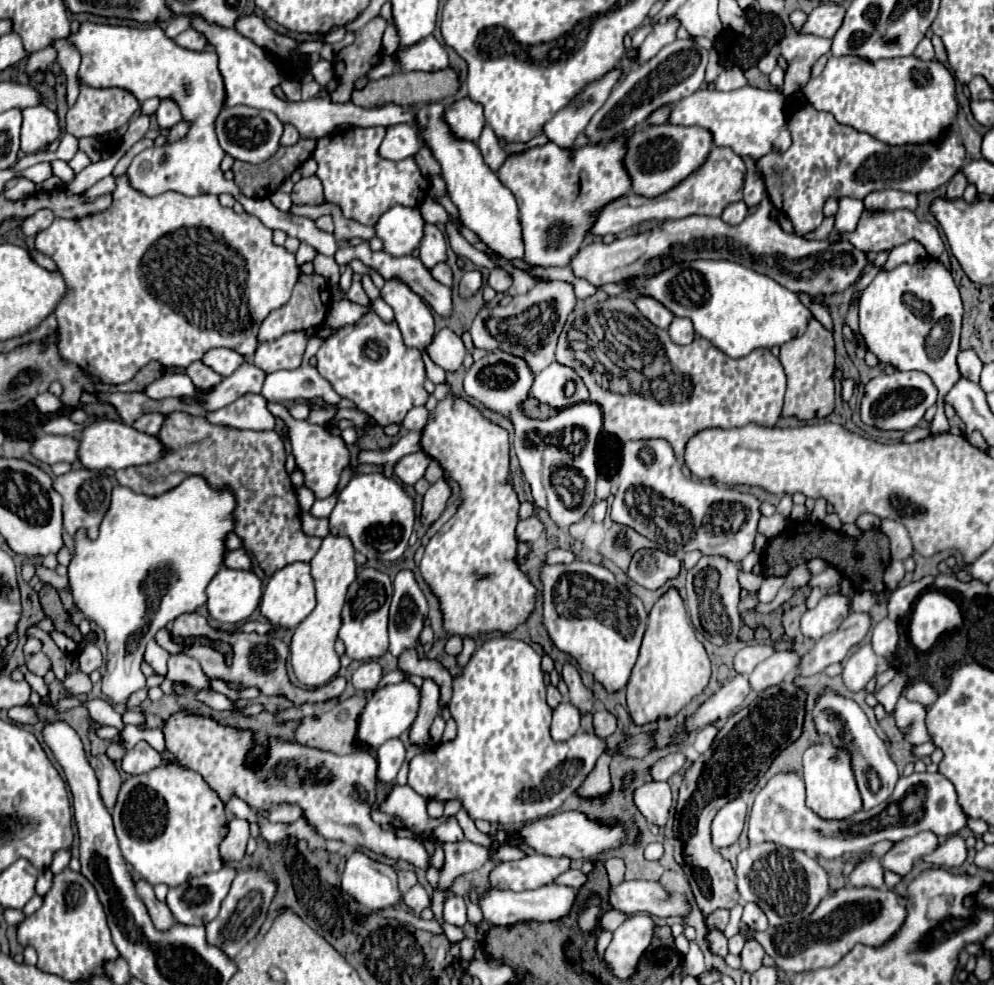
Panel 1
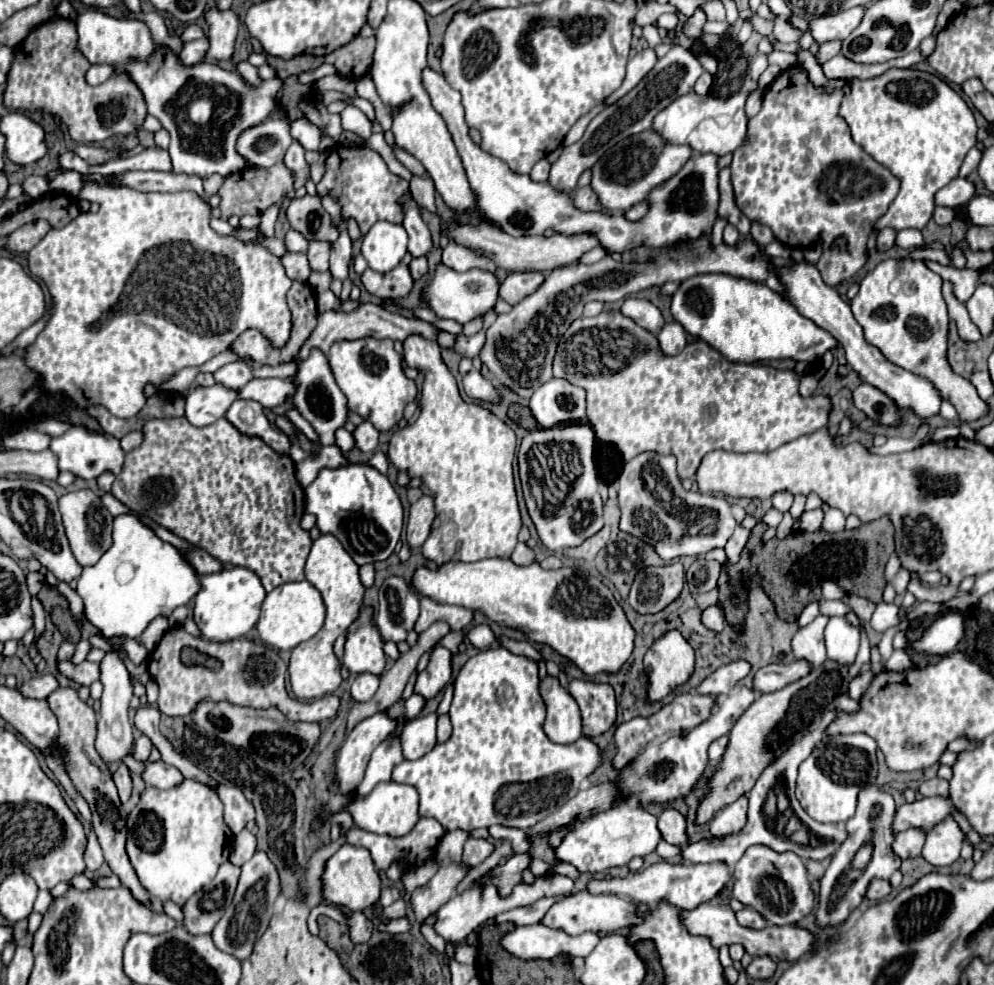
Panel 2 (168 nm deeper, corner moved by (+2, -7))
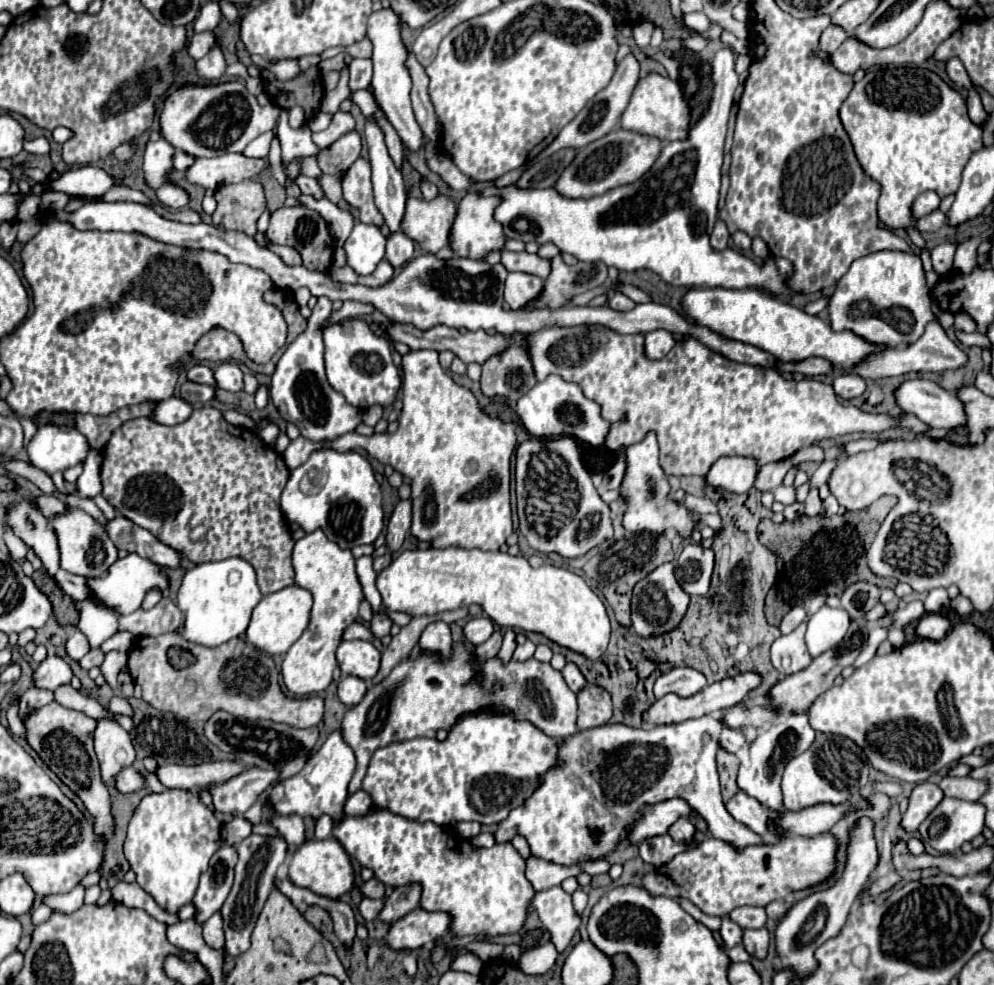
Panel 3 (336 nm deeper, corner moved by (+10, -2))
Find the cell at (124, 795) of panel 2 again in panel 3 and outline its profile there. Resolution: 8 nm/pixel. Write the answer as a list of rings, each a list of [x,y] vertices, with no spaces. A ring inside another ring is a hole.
[[[129,766],[119,772],[119,776],[115,778],[115,786],[119,792],[137,792],[145,786],[145,778],[141,776],[139,770]]]

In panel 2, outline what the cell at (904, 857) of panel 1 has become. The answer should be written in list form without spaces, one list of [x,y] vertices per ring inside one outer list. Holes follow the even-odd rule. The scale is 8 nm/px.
[[[945,819],[927,833],[921,855],[931,865],[951,865],[953,861],[959,859],[963,841],[965,835],[957,827],[957,823],[953,819]]]

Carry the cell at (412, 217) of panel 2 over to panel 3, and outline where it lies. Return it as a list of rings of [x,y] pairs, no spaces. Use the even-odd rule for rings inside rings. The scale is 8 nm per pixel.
[[[365,118],[365,144],[367,158],[371,164],[371,184],[375,206],[385,218],[391,232],[399,232],[405,214],[405,182],[401,172],[395,168],[391,156],[387,154],[385,136],[375,118]]]

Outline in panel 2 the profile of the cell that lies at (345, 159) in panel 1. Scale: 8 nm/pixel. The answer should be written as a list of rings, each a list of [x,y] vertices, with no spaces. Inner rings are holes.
[[[335,145],[331,149],[331,155],[325,157],[325,173],[317,183],[317,195],[331,197],[333,201],[337,201],[343,219],[345,221],[355,219],[363,235],[371,229],[371,225],[375,225],[381,219],[391,223],[401,223],[403,221],[401,197],[407,193],[409,193],[409,181],[393,175],[387,169],[383,157],[377,151],[371,151],[371,147]]]

